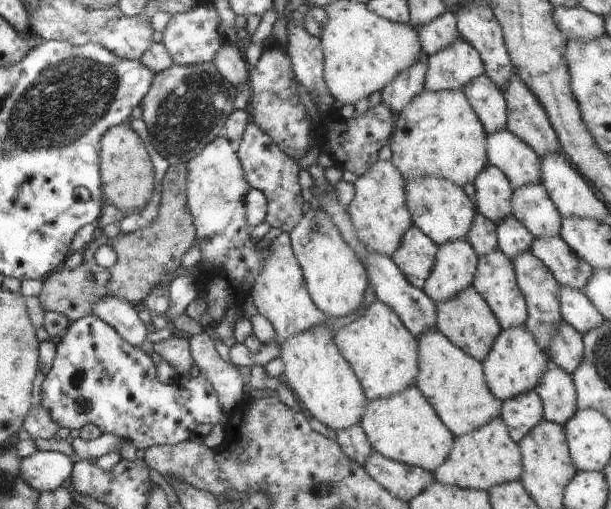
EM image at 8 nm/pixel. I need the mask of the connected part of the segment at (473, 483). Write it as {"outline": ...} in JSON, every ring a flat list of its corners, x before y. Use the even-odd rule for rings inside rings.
{"outline":[[496,418,488,425,484,425,482,429,472,431,470,435,454,436,450,455,433,475,435,481,442,485,488,492,491,487,502,483,520,482,522,453,518,444,512,441,506,424,501,418]]}

